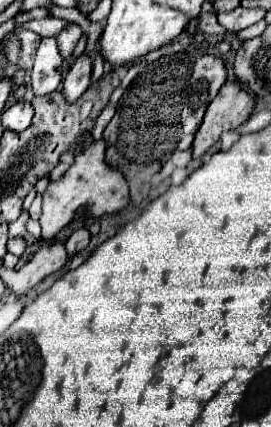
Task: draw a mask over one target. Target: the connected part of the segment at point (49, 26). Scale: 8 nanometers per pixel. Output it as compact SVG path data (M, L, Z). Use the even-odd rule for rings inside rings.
M45 18L45 20L29 20L19 24L19 28L27 28L27 30L35 30L41 36L57 36L63 28L67 26L65 20L61 18Z

